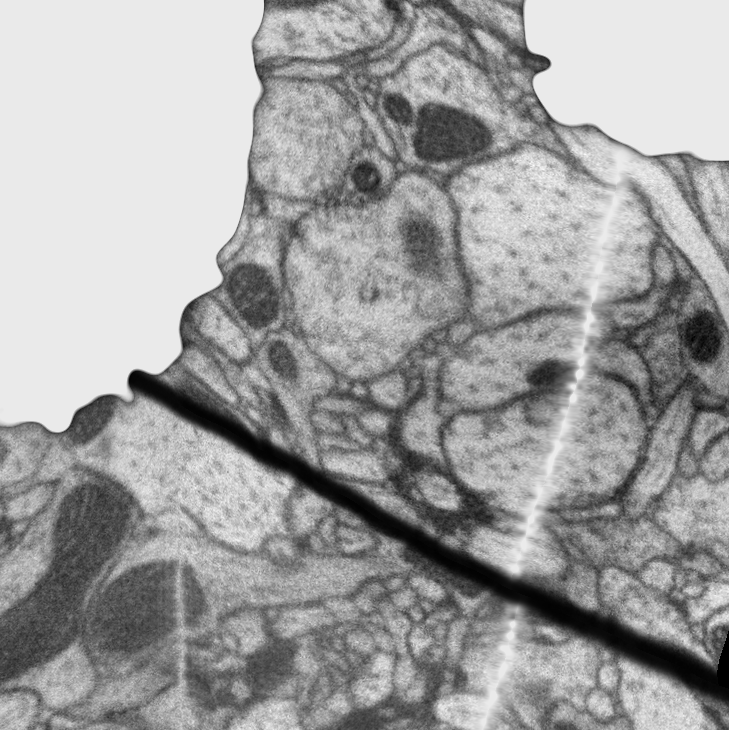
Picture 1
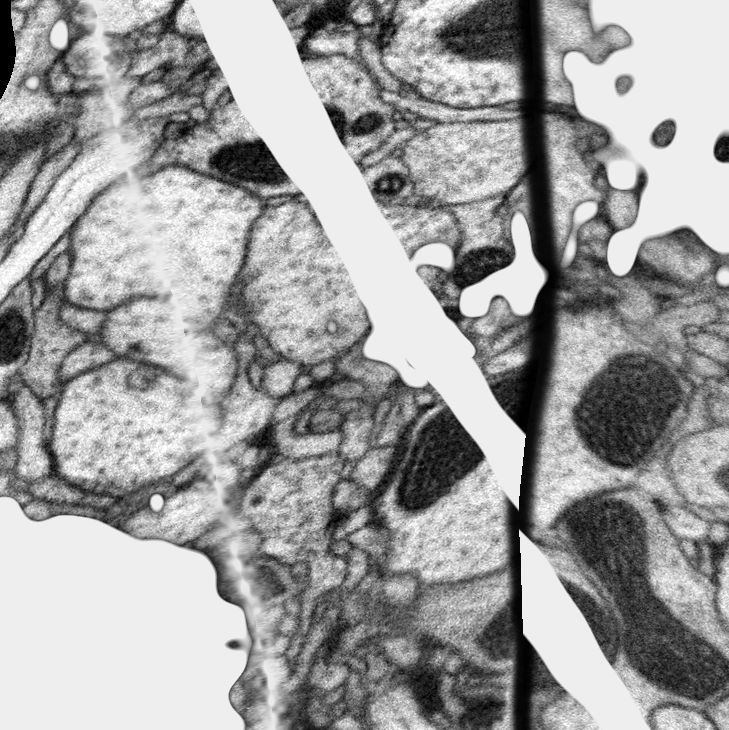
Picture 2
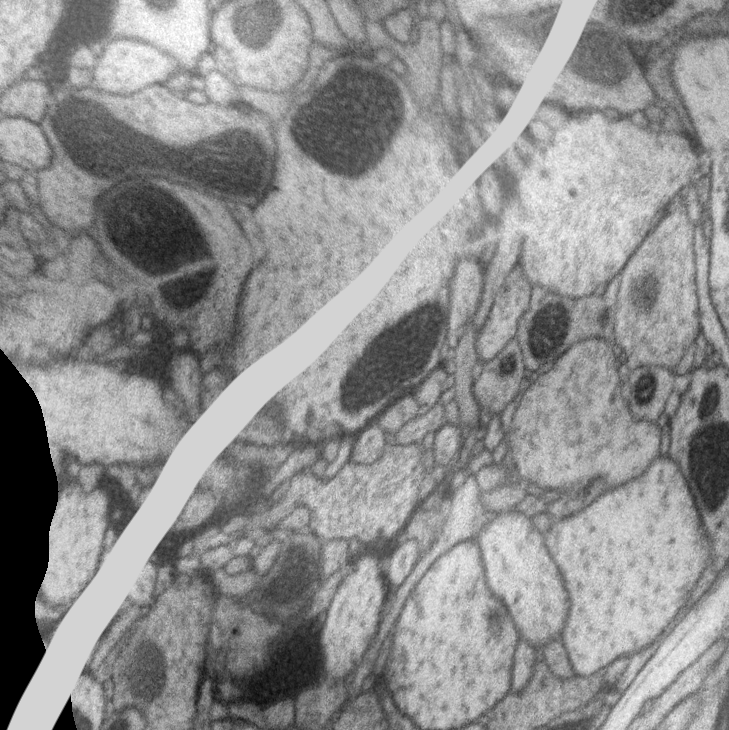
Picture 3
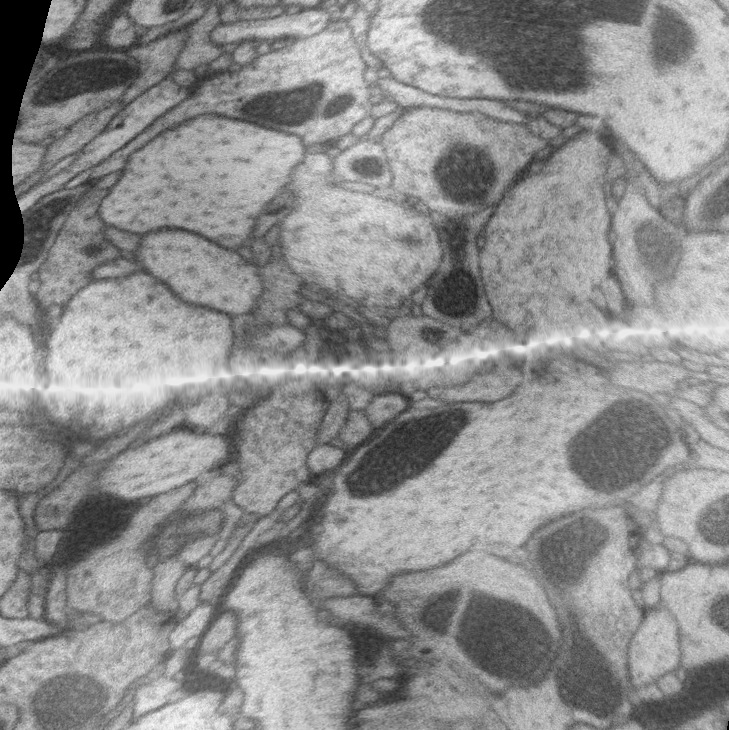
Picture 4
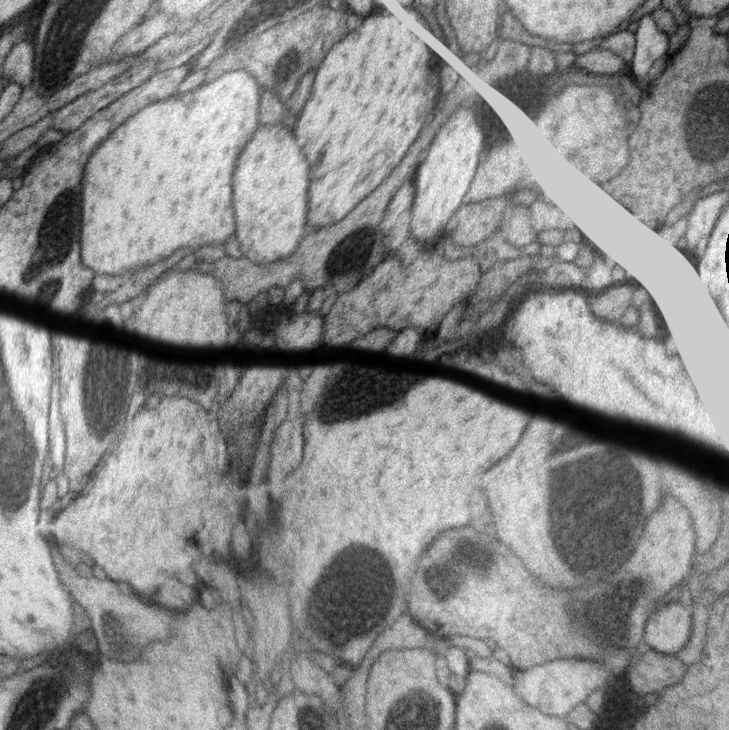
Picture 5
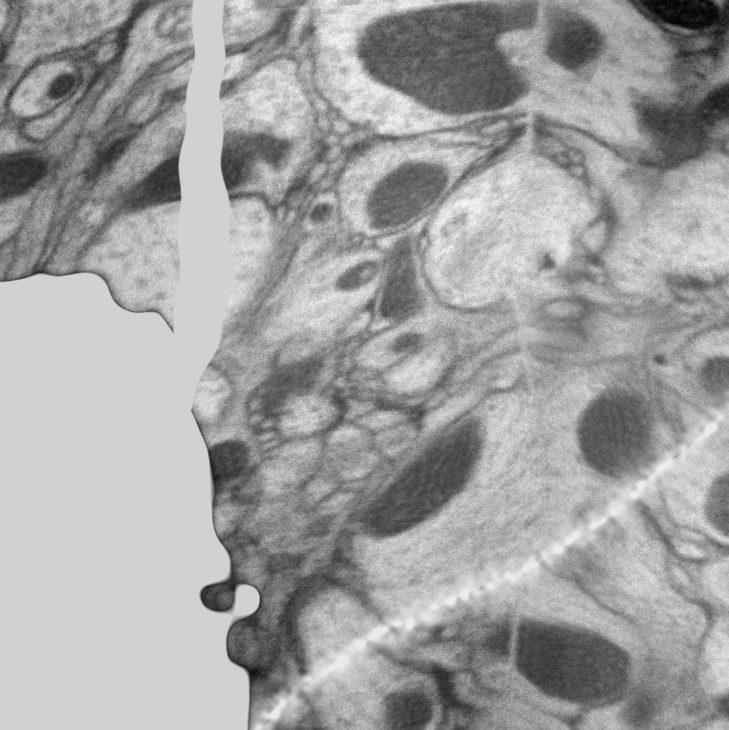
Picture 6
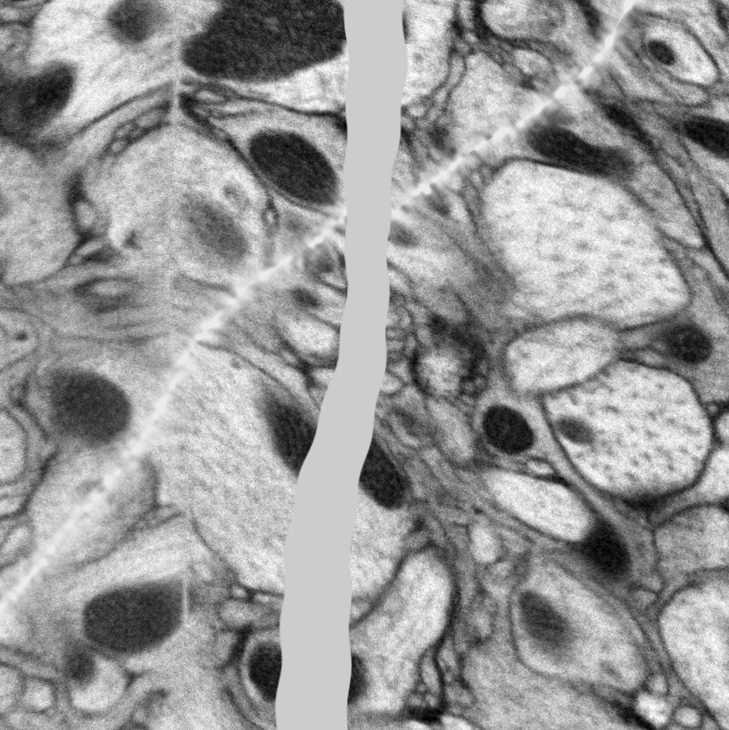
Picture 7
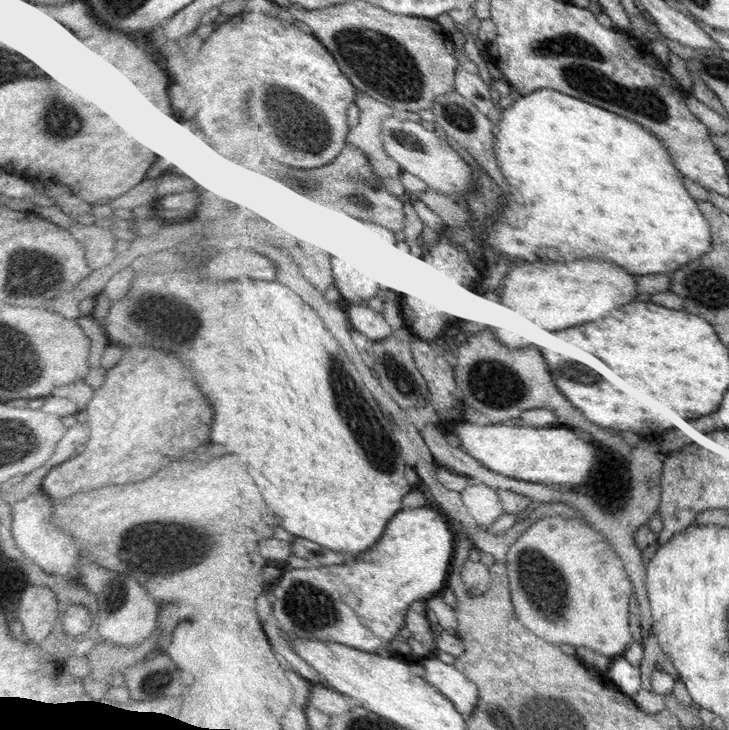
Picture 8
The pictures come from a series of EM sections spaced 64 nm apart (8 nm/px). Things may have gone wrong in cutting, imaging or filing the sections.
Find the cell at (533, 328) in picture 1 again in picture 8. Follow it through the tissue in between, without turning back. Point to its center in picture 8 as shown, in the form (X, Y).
(547, 298)

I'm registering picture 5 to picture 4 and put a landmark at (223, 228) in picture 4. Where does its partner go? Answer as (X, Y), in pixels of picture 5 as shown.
(212, 209)

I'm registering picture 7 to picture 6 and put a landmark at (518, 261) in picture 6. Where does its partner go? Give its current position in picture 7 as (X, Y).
(162, 239)

